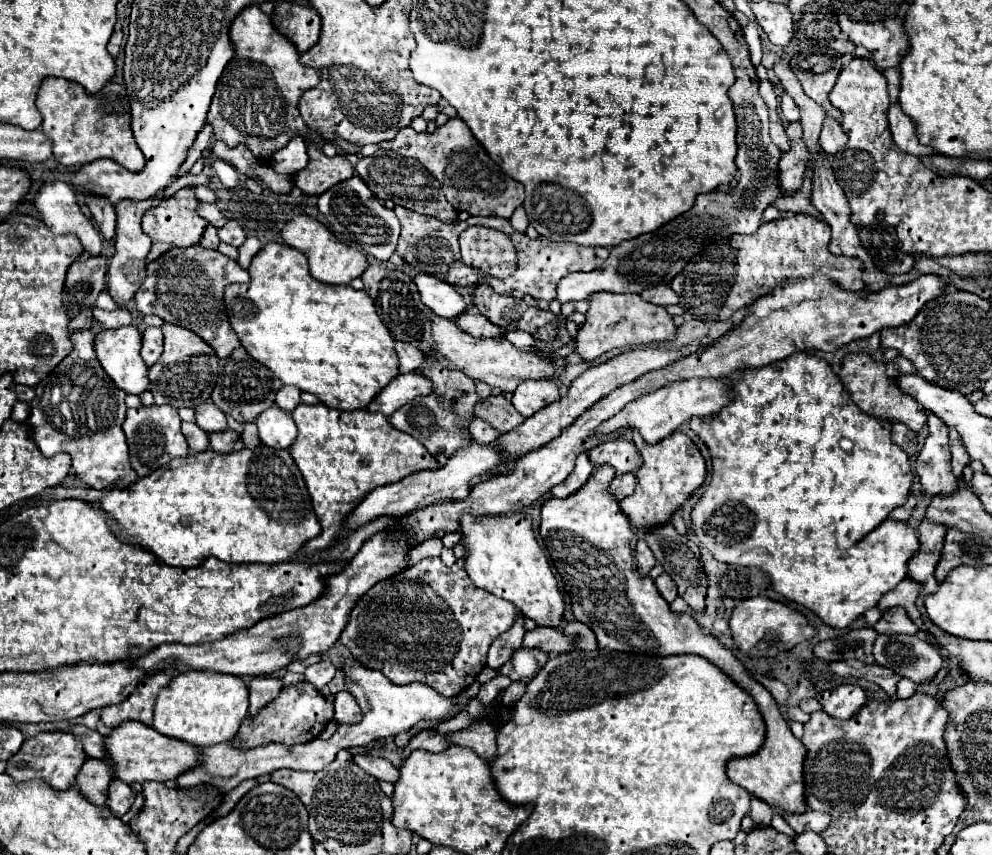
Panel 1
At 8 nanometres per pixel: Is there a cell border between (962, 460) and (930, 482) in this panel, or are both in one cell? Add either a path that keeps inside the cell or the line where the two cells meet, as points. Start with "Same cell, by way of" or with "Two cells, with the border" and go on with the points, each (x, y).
Two cells, with the border (949, 429), (948, 447), (952, 456), (952, 473), (955, 475), (955, 478), (958, 479)

